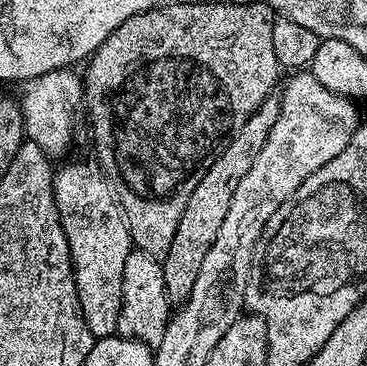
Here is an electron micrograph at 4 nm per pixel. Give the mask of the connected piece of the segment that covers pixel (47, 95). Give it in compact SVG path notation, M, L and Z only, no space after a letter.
M70 68L54 69L40 77L34 77L31 81L22 82L20 93L17 93L19 110L23 113L23 132L26 140L37 143L41 151L52 159L58 159L71 145L75 137L75 128L79 125L79 112L85 109L85 90L80 74Z

